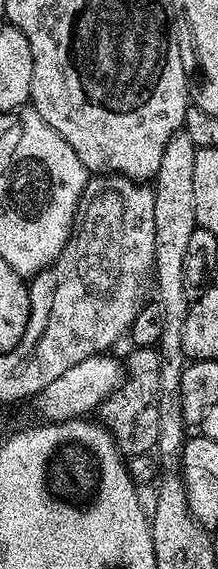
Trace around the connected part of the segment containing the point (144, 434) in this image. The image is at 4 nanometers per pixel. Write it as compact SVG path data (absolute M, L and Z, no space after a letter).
M158 348L130 350L132 353L125 357L125 380L113 395L109 395L97 408L97 420L103 428L111 432L111 438L119 446L119 452L124 458L143 457L147 452L154 450L158 443L158 413L159 398L163 396L161 391L161 359Z

